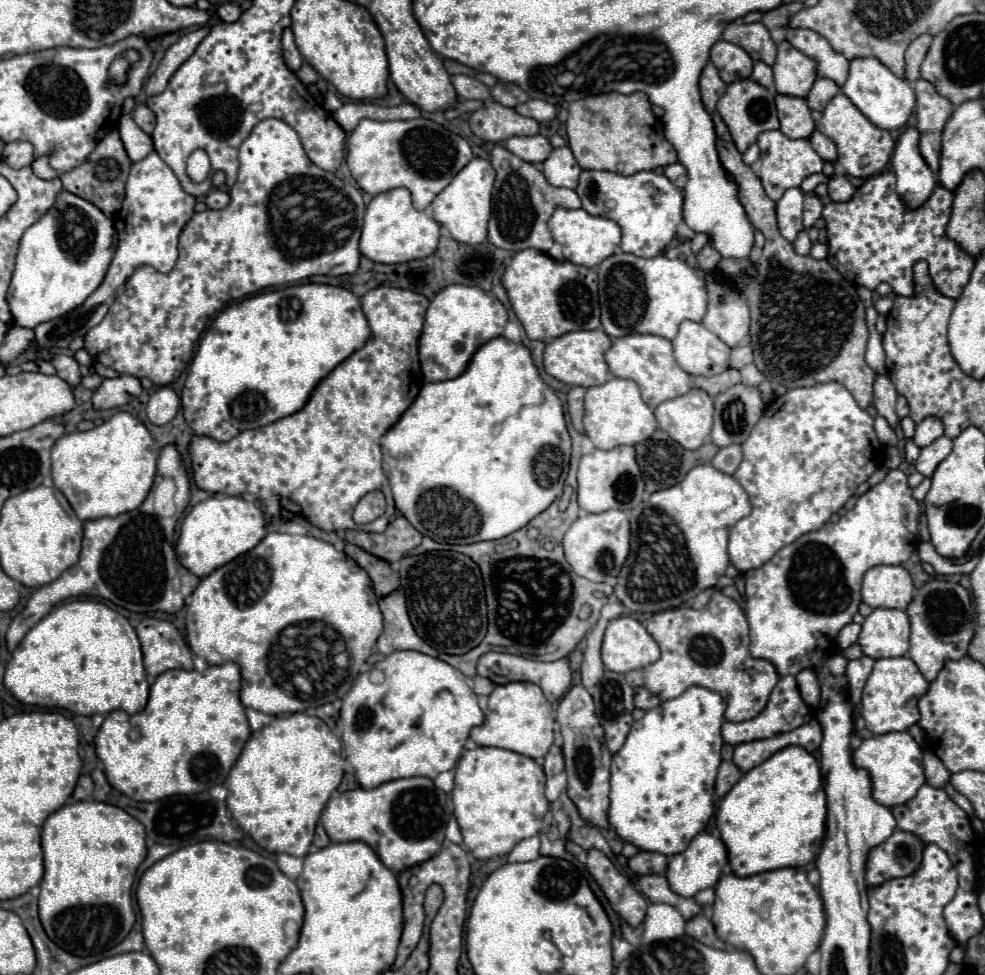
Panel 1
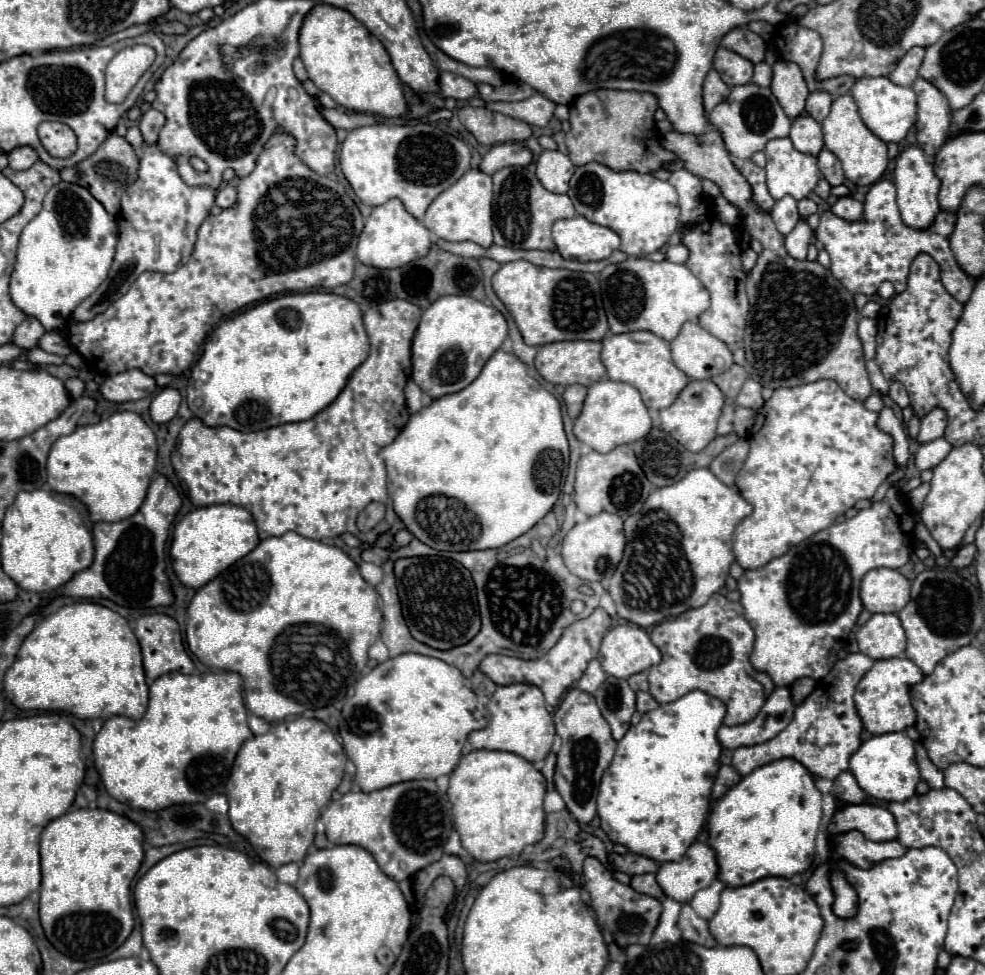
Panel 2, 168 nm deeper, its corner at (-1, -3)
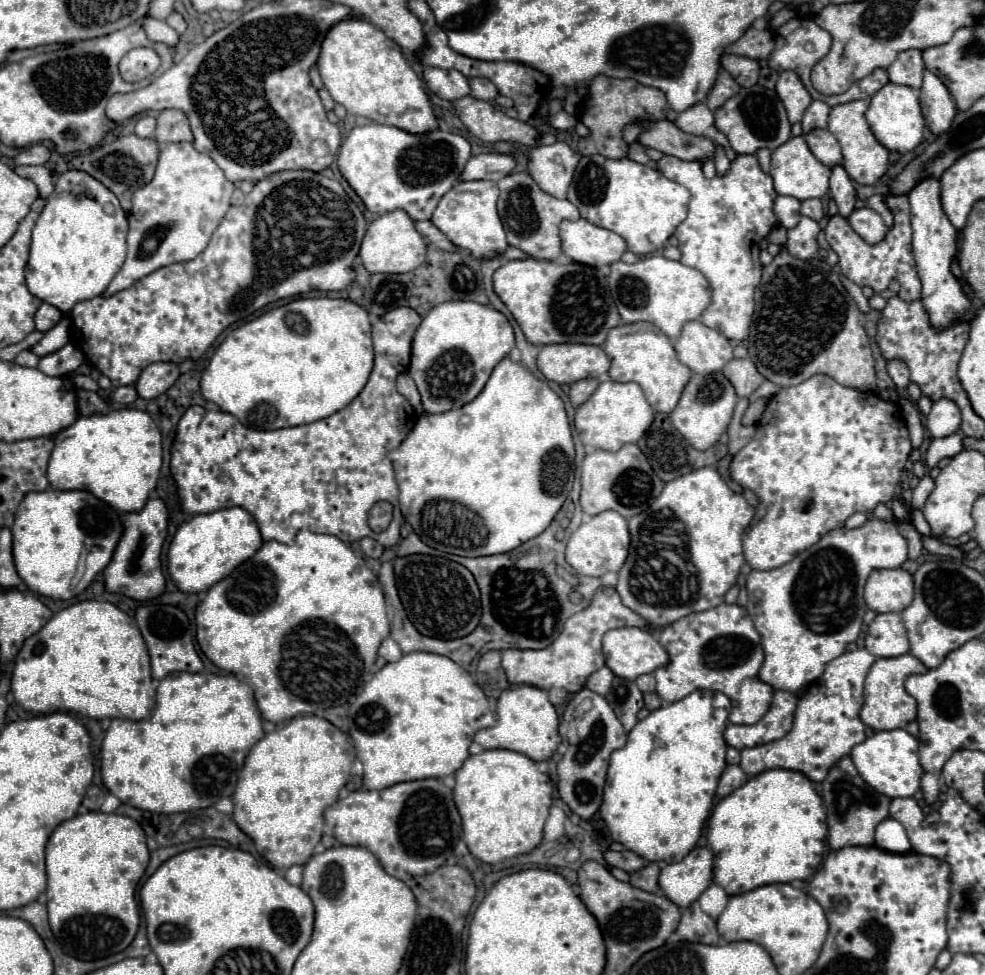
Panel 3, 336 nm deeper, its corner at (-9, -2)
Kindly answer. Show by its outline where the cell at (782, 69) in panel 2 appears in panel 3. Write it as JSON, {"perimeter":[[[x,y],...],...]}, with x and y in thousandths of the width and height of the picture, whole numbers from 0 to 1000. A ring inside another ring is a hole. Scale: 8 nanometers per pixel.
{"perimeter":[[[803,72],[793,74],[791,82],[789,82],[789,98],[793,101],[793,105],[797,107],[801,125],[807,127],[815,121],[815,115],[819,113],[819,109],[823,107],[823,98],[817,92],[817,88],[813,86],[811,78]]]}

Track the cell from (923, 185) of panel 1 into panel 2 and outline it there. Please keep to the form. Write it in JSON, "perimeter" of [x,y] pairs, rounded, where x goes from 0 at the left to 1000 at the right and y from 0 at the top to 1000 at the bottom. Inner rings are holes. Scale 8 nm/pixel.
{"perimeter":[[[925,149],[911,159],[911,171],[909,171],[911,210],[913,210],[915,225],[919,231],[929,233],[929,235],[939,235],[947,229],[949,221],[953,218],[953,206],[951,206],[953,190],[955,186],[949,182],[945,165],[939,161],[939,157],[931,149]]]}

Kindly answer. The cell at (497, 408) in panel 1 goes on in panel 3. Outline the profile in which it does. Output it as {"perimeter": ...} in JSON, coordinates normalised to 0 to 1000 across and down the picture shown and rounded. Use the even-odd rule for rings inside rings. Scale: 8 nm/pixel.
{"perimeter":[[[511,367],[490,402],[466,421],[431,425],[403,462],[395,464],[405,496],[407,527],[438,562],[462,570],[519,566],[547,550],[563,531],[582,498],[582,447],[572,410],[533,375]]]}

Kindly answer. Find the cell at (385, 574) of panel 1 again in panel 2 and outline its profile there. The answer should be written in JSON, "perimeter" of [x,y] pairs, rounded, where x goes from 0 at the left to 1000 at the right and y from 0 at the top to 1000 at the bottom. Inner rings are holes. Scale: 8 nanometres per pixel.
{"perimeter":[[[452,571],[403,573],[401,592],[409,623],[409,633],[413,637],[417,651],[423,657],[440,666],[460,666],[476,659],[486,649],[488,633],[486,633],[482,598],[478,594],[476,584],[472,584],[468,577]]]}

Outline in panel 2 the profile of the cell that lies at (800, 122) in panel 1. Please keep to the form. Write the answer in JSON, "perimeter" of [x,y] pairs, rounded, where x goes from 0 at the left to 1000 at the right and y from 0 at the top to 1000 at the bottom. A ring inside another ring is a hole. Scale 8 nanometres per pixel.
{"perimeter":[[[811,118],[805,126],[803,126],[803,136],[801,143],[805,145],[805,151],[813,157],[821,157],[821,159],[829,159],[836,153],[836,136],[834,136],[834,128],[821,120],[821,118]]]}

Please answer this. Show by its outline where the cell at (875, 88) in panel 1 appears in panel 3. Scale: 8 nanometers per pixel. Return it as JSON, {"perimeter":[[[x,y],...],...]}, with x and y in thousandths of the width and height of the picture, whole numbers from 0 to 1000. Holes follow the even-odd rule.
{"perimeter":[[[898,86],[882,105],[880,113],[880,125],[888,142],[894,146],[905,156],[919,158],[931,152],[931,148],[937,144],[937,133],[939,133],[939,121],[935,117],[933,109],[933,92],[923,90],[923,88],[913,88],[913,86]]]}

